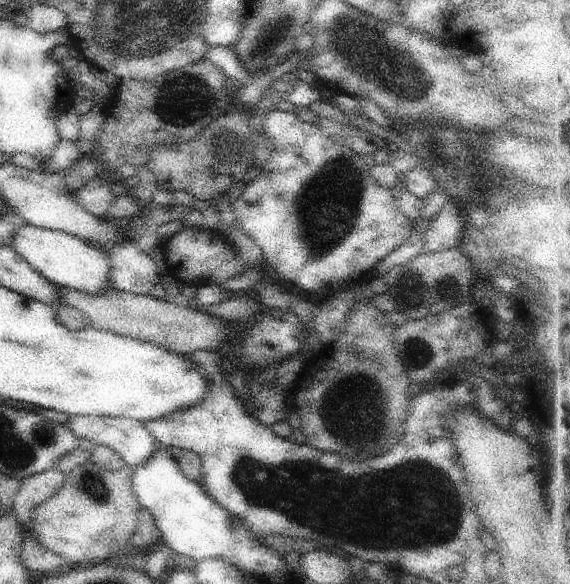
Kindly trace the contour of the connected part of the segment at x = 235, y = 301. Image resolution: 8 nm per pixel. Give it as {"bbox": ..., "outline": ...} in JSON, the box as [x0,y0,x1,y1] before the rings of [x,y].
{"bbox":[186,296,262,322],"outline":[[[232,296],[225,301],[211,305],[202,305],[194,297],[186,305],[190,308],[200,309],[206,314],[225,319],[226,322],[228,320],[240,320],[240,318],[246,320],[246,318],[250,318],[256,311],[262,309],[257,298],[240,298],[240,296]]]}

